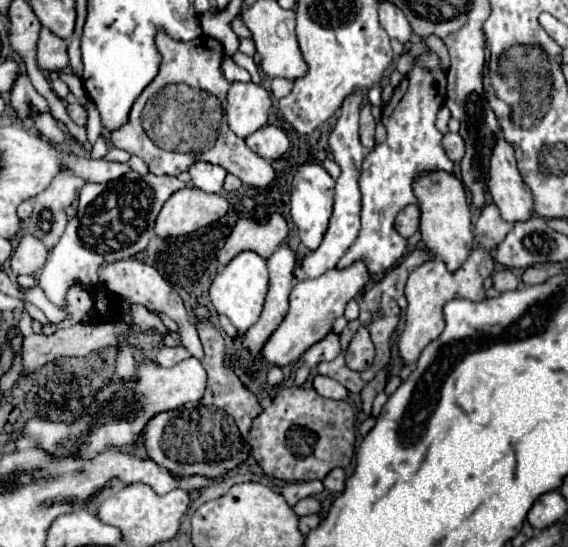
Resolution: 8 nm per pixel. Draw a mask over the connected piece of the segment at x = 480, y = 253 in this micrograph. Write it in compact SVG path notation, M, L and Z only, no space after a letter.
M493 203L485 205L481 209L477 223L475 223L475 231L473 231L475 245L471 249L471 255L455 273L449 271L441 259L429 259L409 275L409 281L405 287L405 297L409 301L409 307L407 307L405 329L403 329L403 335L399 339L399 353L407 365L415 363L419 359L421 351L427 347L427 343L431 343L433 339L437 339L441 335L441 331L445 327L443 305L447 301L453 301L453 299L483 301L485 299L483 281L493 273L493 263L495 263L493 253L495 253L497 245L507 237L511 227L513 227L513 223L505 221Z

